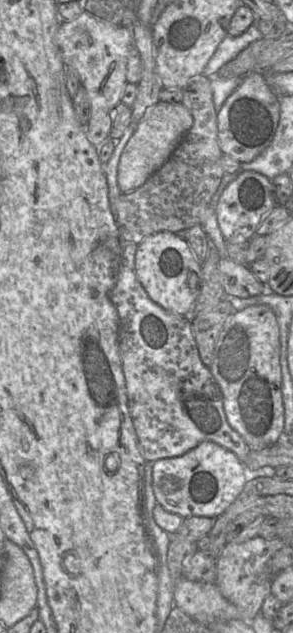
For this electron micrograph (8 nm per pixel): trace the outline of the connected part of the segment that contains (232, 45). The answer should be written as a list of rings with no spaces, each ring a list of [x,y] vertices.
[[[256,22],[239,36],[234,37],[227,35],[210,58],[203,71],[203,75],[210,79],[215,78],[216,73],[223,65],[234,59],[252,42],[259,40],[262,37],[263,35],[258,29]]]

